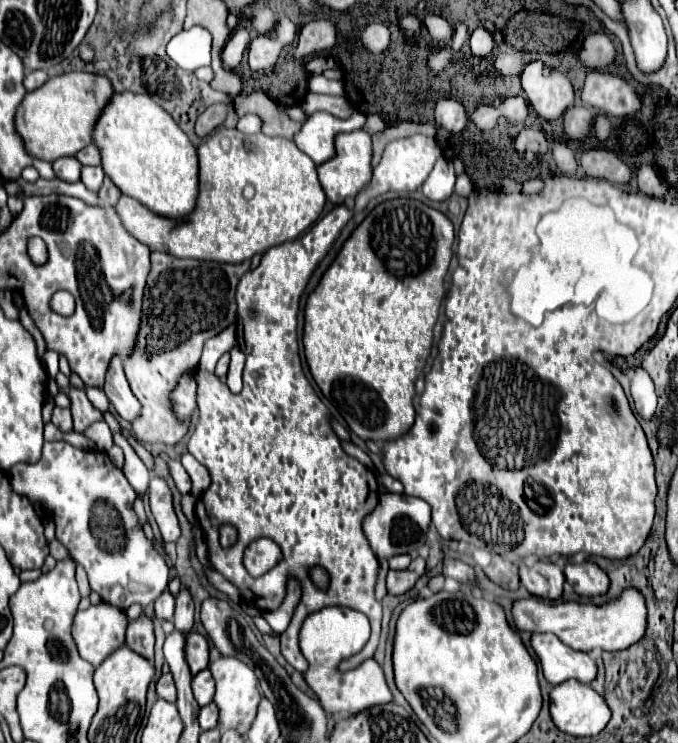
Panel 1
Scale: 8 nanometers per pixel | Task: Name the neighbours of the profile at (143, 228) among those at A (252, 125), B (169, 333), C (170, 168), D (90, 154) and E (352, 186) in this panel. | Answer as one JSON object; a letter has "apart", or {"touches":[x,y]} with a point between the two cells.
{"A":{"touches":[245,132]},"B":{"touches":[199,258]},"C":{"touches":[167,216]},"D":"apart","E":{"touches":[321,184]}}

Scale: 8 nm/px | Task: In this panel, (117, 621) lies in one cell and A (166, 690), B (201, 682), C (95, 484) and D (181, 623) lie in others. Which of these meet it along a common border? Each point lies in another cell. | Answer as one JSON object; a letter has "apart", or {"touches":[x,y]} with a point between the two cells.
{"A":"apart","B":"apart","C":{"touches":[114,605]},"D":"apart"}

